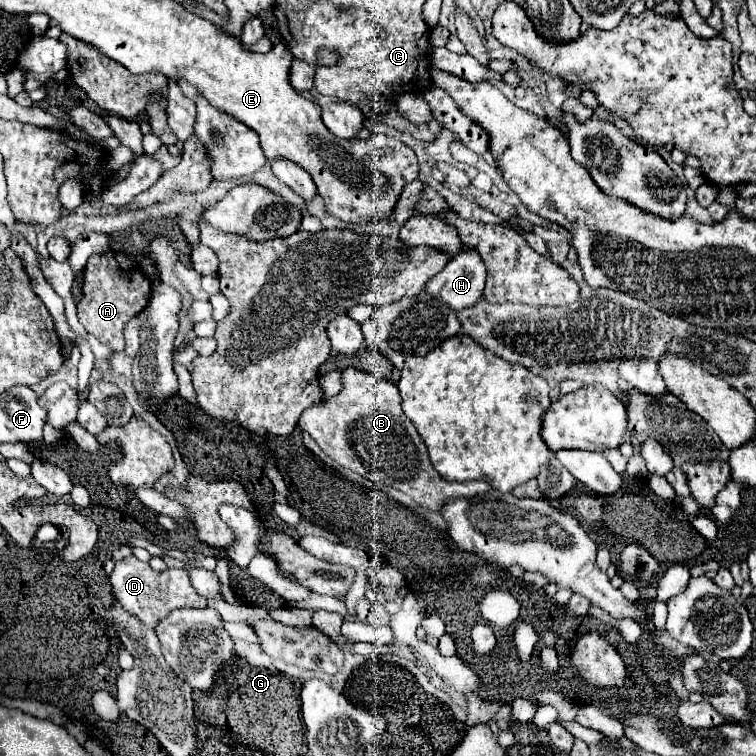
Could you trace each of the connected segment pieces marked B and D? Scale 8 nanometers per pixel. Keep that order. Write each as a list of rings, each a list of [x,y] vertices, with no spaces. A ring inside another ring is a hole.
[[[347,367],[343,371],[343,389],[335,397],[329,397],[323,405],[303,411],[301,429],[307,431],[339,465],[349,467],[369,481],[381,481],[395,487],[431,511],[439,511],[443,501],[449,497],[473,497],[491,489],[487,481],[445,481],[433,469],[423,439],[403,413],[399,389],[391,381],[375,377],[367,371]]]
[[[129,555],[121,561],[115,563],[115,571],[109,577],[109,583],[113,587],[113,597],[127,609],[131,611],[137,619],[141,619],[145,625],[155,627],[165,613],[177,607],[205,607],[207,599],[201,597],[189,581],[189,571],[187,569],[167,569],[167,571],[153,571],[149,563],[139,561],[137,557]]]

